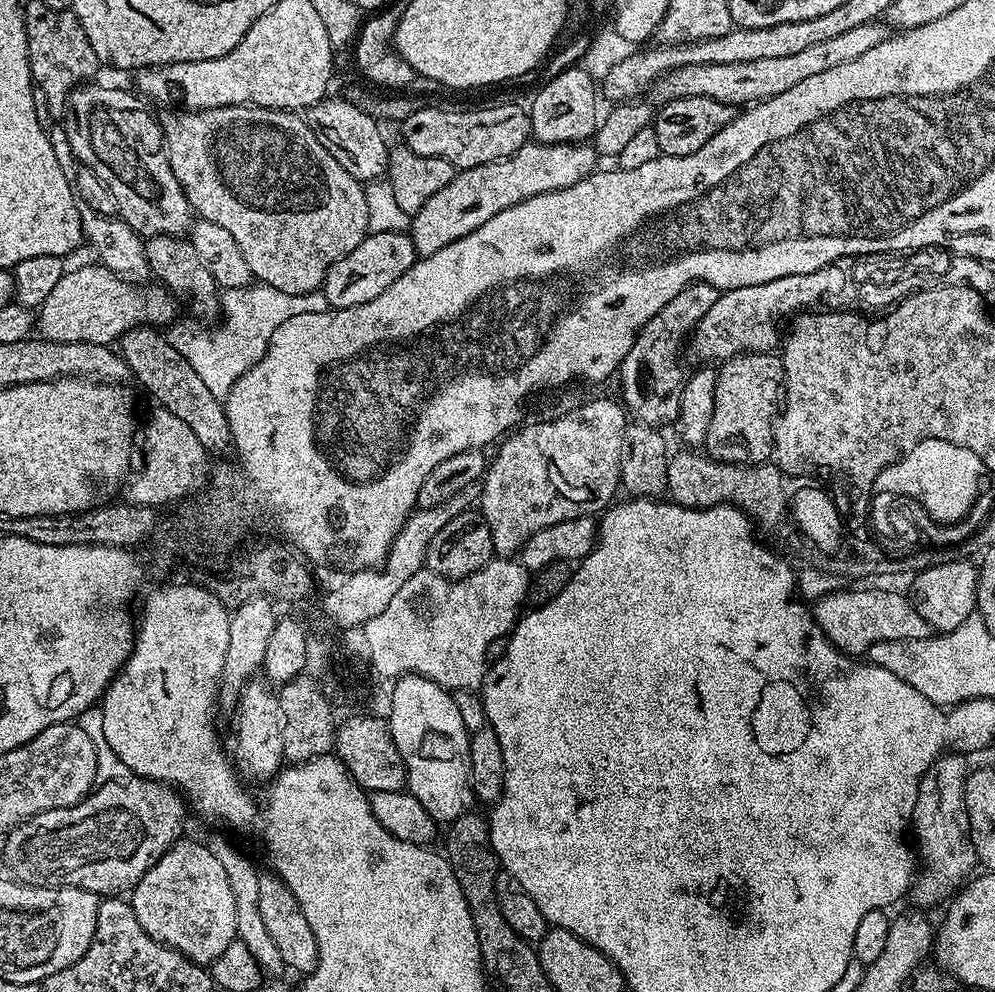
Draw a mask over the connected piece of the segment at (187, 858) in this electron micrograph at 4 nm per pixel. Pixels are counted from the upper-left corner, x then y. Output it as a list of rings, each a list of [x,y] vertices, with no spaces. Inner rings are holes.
[[[181,838],[160,856],[158,863],[146,870],[146,874],[138,881],[136,887],[131,889],[130,903],[134,914],[138,918],[138,922],[142,922],[142,930],[146,930],[146,934],[150,934],[150,938],[154,938],[159,944],[164,944],[167,948],[178,950],[186,958],[193,960],[195,964],[201,966],[211,966],[218,958],[218,954],[222,954],[222,950],[226,950],[226,946],[230,946],[230,942],[236,939],[236,927],[234,926],[234,890],[230,890],[230,878],[226,878],[226,870],[222,870],[222,862],[218,862],[218,858],[214,858],[214,854],[208,849],[207,843],[199,844],[196,840],[187,840]]]

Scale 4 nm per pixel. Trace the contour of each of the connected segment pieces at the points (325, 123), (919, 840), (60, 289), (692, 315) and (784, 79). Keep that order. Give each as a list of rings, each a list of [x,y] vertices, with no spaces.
[[[343,98],[332,99],[320,100],[306,110],[306,119],[310,130],[314,130],[314,138],[318,138],[318,142],[322,142],[322,146],[334,154],[338,166],[342,166],[342,170],[346,170],[356,180],[371,182],[381,179],[388,171],[390,144],[384,141],[380,133],[381,125],[377,117]]]
[[[964,754],[939,756],[930,766],[930,770],[926,770],[918,786],[910,832],[914,837],[914,848],[922,867],[913,879],[910,900],[920,910],[928,910],[931,904],[936,904],[939,900],[947,901],[973,875],[972,867],[977,867],[978,864],[964,801],[964,787],[970,771],[968,760],[969,757]]]
[[[99,262],[65,271],[58,286],[50,290],[50,298],[40,303],[38,332],[45,340],[54,342],[94,342],[115,345],[124,332],[137,325],[165,326],[177,319],[177,301],[168,288],[144,288],[143,283],[123,280]]]
[[[687,284],[637,332],[634,346],[630,346],[626,358],[620,363],[618,377],[624,391],[623,407],[631,415],[633,412],[639,423],[663,426],[671,420],[672,423],[679,421],[680,399],[686,379],[686,371],[680,365],[680,351],[686,348],[696,324],[705,317],[721,293],[721,289],[709,284]]]
[[[873,22],[862,26],[854,26],[854,30],[846,30],[846,34],[838,34],[838,38],[829,38],[826,42],[818,42],[807,48],[807,50],[802,50],[798,54],[789,54],[783,56],[783,58],[761,58],[754,62],[730,62],[726,66],[714,66],[713,64],[678,66],[670,69],[665,76],[659,76],[656,79],[655,84],[650,89],[650,96],[652,95],[651,99],[660,106],[669,104],[671,100],[690,98],[691,96],[714,98],[718,102],[733,106],[748,106],[753,102],[768,100],[771,96],[782,94],[786,90],[790,90],[790,86],[798,86],[798,82],[802,82],[814,74],[823,74],[834,66],[843,66],[846,62],[854,62],[854,58],[862,58],[862,54],[866,54],[866,50],[874,50],[874,46],[878,46],[884,39],[886,39],[885,25],[880,22]]]

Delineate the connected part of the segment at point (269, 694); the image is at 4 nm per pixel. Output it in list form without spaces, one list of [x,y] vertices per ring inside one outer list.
[[[260,678],[249,680],[235,706],[234,715],[236,715],[235,767],[252,780],[267,781],[275,777],[285,763],[285,758],[282,750],[282,706],[273,685]]]

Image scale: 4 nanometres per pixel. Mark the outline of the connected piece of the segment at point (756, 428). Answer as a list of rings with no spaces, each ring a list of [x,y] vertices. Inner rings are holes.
[[[744,352],[723,361],[716,374],[714,419],[703,443],[707,455],[723,464],[765,463],[774,452],[776,403],[781,403],[785,380],[786,365],[771,352]]]

